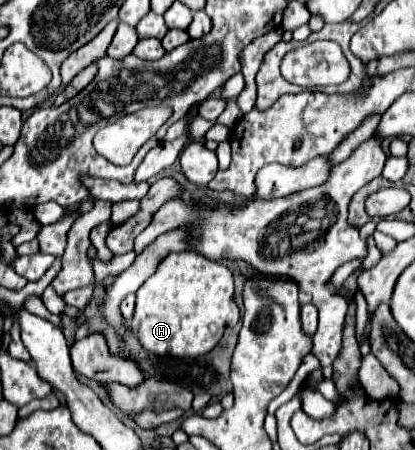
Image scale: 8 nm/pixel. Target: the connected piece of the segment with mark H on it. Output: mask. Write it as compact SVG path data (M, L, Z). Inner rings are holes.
M196 251L170 253L152 277L136 291L132 331L144 349L156 355L198 357L210 353L226 327L240 319L234 303L234 281L226 265L210 261Z

